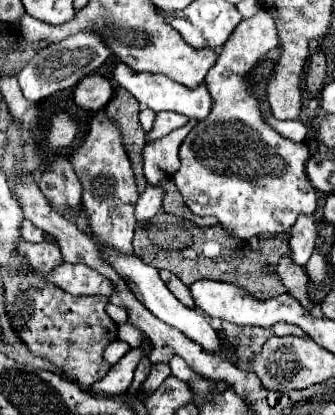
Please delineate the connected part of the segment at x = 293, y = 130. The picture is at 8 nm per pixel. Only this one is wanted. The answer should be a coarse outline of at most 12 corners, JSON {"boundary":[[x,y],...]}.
{"boundary":[[273,116],[265,122],[281,136],[304,142],[308,128],[299,120],[281,122]]}

